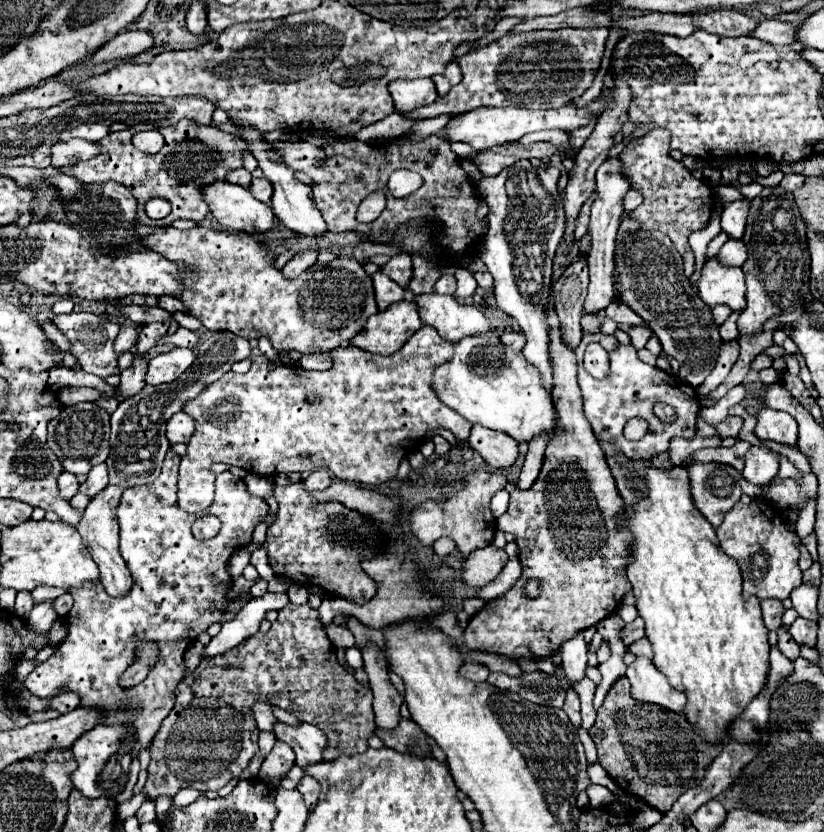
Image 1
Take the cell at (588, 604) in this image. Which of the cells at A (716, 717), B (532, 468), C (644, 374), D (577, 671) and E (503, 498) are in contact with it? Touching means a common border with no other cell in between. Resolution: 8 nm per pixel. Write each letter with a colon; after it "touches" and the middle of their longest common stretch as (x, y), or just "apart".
A: touches (628, 553)
B: touches (539, 470)
C: touches (582, 401)
D: touches (569, 638)
E: touches (506, 509)

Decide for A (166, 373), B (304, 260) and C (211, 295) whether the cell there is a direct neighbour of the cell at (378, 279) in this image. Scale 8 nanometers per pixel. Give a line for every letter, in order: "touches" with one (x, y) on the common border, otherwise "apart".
A: apart
B: apart
C: touches (374, 293)

